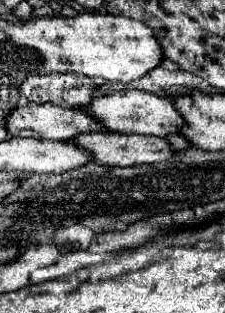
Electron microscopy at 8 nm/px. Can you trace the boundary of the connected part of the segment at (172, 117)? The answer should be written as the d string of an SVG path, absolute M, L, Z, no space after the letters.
M118 91L114 95L96 97L88 107L88 113L94 115L104 127L116 133L144 133L144 135L166 137L170 133L180 133L180 129L186 123L184 117L176 111L172 99L146 91Z

